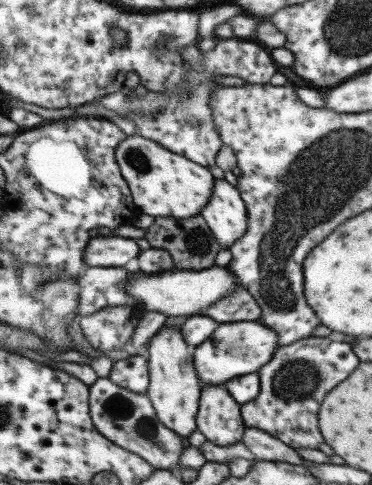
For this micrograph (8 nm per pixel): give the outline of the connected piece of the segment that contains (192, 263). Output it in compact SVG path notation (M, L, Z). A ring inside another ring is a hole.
M199 214L186 218L155 217L155 221L145 231L145 239L147 239L151 248L165 249L171 256L175 269L195 271L207 269L214 265L213 259L219 253L221 246L217 243L215 237L211 235L209 227Z

